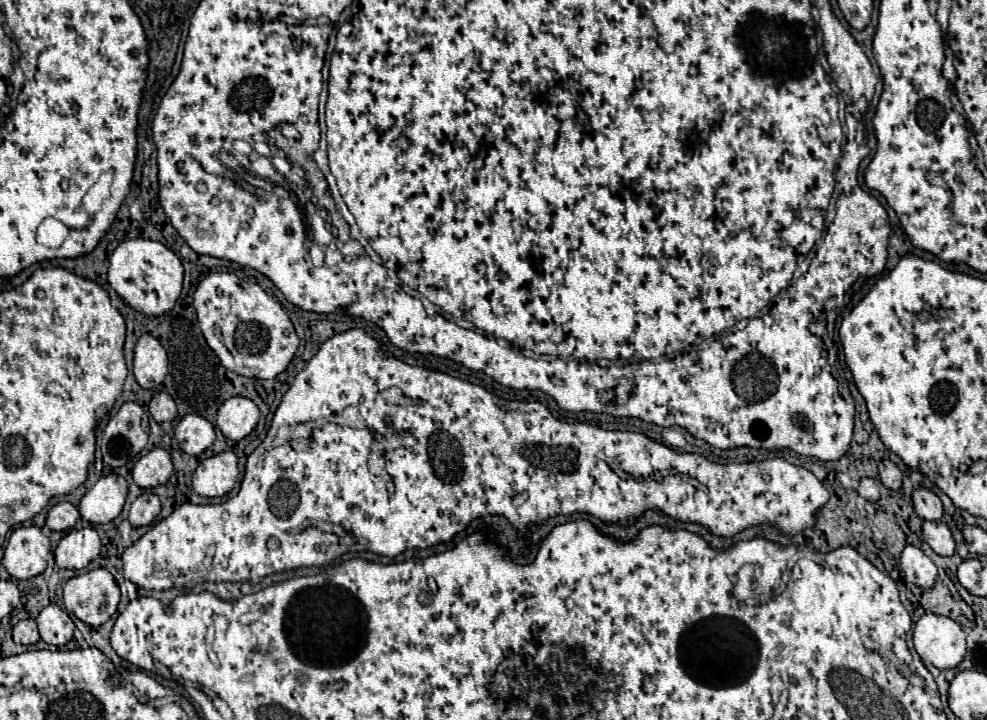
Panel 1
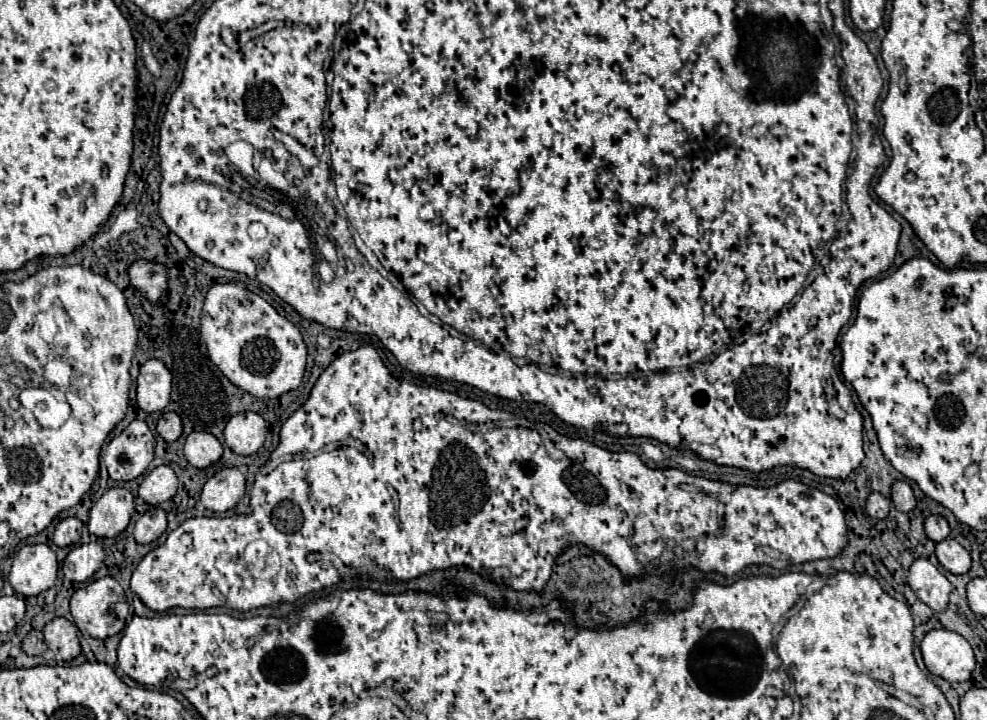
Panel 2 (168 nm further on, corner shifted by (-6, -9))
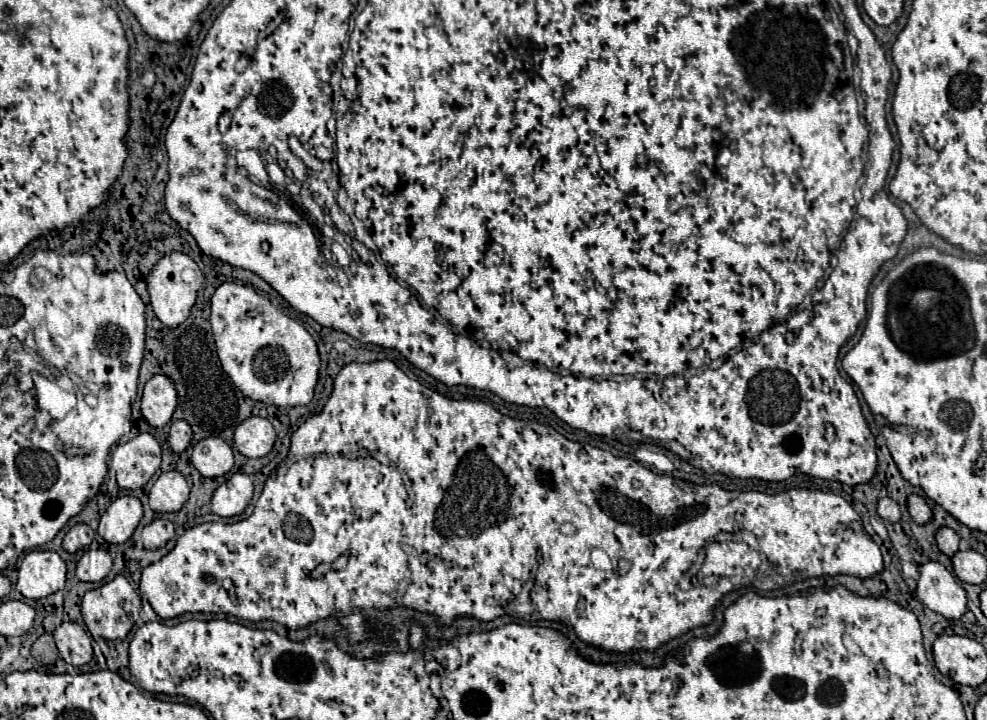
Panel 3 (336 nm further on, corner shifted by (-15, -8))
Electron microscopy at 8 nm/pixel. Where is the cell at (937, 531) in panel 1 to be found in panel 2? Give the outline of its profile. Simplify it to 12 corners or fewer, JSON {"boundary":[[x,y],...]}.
{"boundary":[[953,538],[937,544],[937,560],[951,574],[967,574],[971,554]]}

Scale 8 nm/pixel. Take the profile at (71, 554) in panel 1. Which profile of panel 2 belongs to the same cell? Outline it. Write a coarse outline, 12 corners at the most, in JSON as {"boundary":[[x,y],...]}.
{"boundary":[[101,544],[75,546],[63,572],[71,582],[89,580],[103,566]]}

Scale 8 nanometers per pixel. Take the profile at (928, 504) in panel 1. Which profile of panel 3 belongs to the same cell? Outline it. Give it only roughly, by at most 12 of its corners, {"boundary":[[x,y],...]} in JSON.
{"boundary":[[950,527],[936,531],[936,543],[942,553],[952,557],[958,551],[960,537]]}

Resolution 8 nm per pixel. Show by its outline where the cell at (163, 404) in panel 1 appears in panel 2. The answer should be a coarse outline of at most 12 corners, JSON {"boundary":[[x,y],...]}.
{"boundary":[[175,412],[157,422],[157,432],[165,442],[175,442],[183,424]]}

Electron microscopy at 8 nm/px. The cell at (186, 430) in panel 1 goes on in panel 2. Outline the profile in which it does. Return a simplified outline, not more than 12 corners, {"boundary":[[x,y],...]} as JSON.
{"boundary":[[193,432],[185,440],[185,458],[207,468],[223,454],[213,434]]}

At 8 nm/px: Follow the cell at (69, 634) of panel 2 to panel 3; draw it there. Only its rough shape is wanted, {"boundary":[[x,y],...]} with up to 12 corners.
{"boundary":[[78,623],[54,631],[60,657],[80,667],[92,659],[92,639]]}

